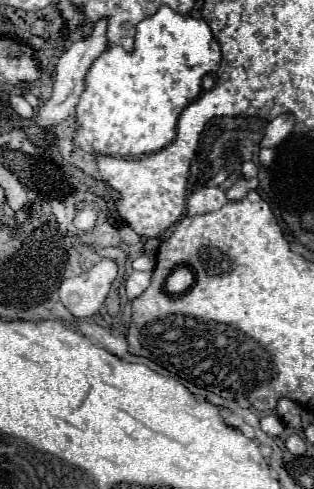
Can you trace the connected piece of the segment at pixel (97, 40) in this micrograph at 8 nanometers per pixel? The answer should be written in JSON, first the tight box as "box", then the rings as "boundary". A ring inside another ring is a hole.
{"box":[23,17,107,127],"boundary":[[[101,17],[99,21],[95,21],[93,23],[93,31],[91,31],[91,35],[89,37],[81,37],[81,39],[75,39],[73,43],[71,43],[71,47],[59,57],[59,63],[57,63],[57,77],[55,77],[55,85],[53,85],[53,95],[51,95],[51,99],[43,105],[43,107],[38,106],[38,99],[28,90],[23,90],[23,96],[25,99],[35,108],[38,107],[37,111],[37,119],[35,119],[35,123],[39,125],[39,127],[53,127],[53,125],[57,125],[57,123],[61,123],[61,121],[65,121],[67,117],[71,117],[73,113],[75,113],[75,105],[77,105],[77,101],[79,101],[79,95],[81,95],[81,91],[83,91],[83,87],[85,87],[85,83],[83,83],[83,79],[85,79],[85,73],[87,73],[87,69],[91,67],[91,63],[93,63],[93,59],[107,47],[107,21],[105,21],[105,17]]]}

